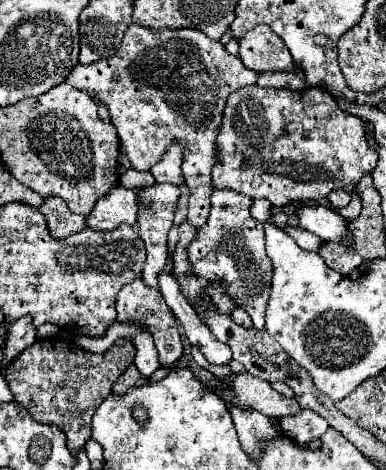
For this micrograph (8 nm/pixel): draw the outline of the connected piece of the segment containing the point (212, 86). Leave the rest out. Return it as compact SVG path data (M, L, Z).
M132 24L126 30L126 36L116 50L112 58L98 60L94 64L78 64L70 78L66 80L70 86L100 98L108 110L112 124L118 130L120 144L126 150L132 168L148 172L154 162L158 162L164 154L164 150L180 138L184 142L186 154L182 162L184 178L190 188L190 202L188 202L188 220L196 228L200 228L208 220L210 212L210 194L214 190L210 172L216 166L216 134L222 122L222 110L226 106L226 98L230 92L256 84L258 74L254 70L248 70L238 56L232 56L226 52L226 48L220 42L210 40L204 32L196 28L178 28L178 30L150 30L138 24Z

